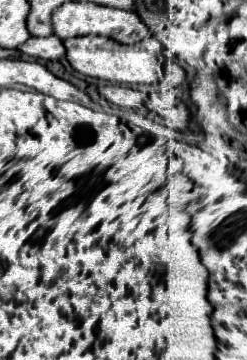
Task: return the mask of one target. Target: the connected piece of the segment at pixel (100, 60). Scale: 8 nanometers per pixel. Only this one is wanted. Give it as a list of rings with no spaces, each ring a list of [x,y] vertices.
[[[83,35],[77,39],[65,39],[63,45],[65,45],[65,57],[71,63],[71,67],[85,77],[111,81],[119,85],[149,85],[157,81],[157,77],[161,75],[161,49],[163,47],[155,37],[149,37],[149,45],[145,43],[123,45],[109,37]]]

